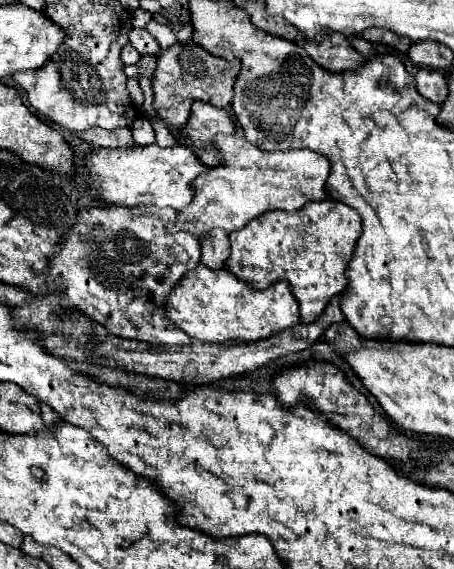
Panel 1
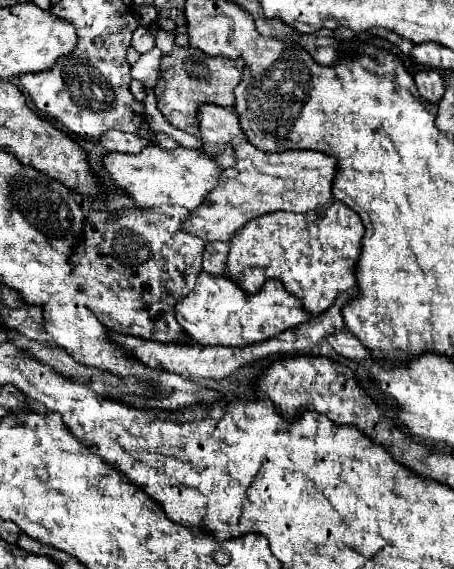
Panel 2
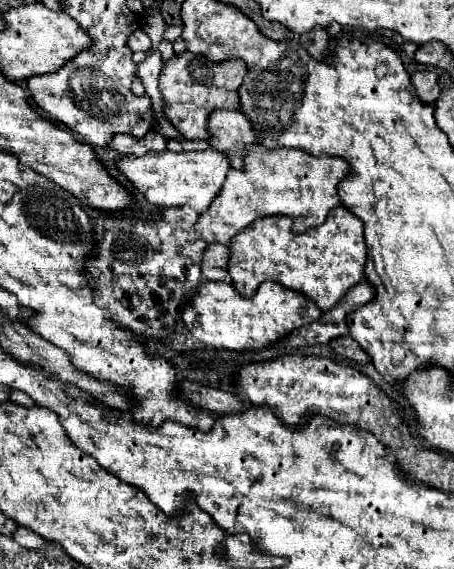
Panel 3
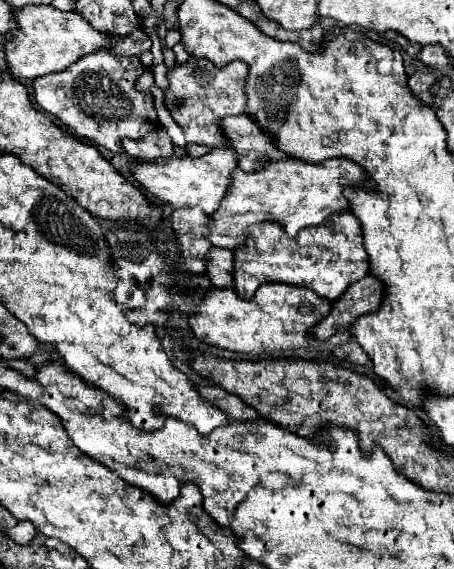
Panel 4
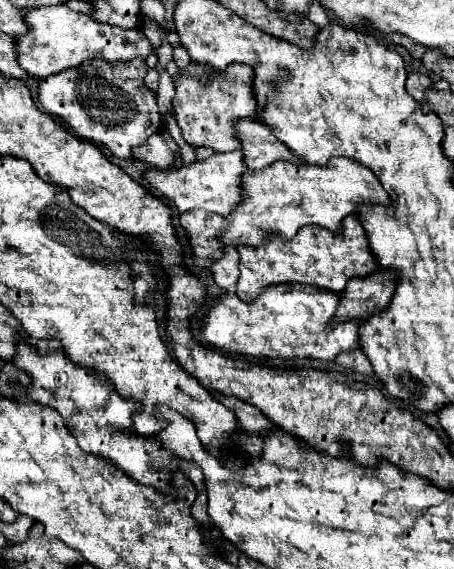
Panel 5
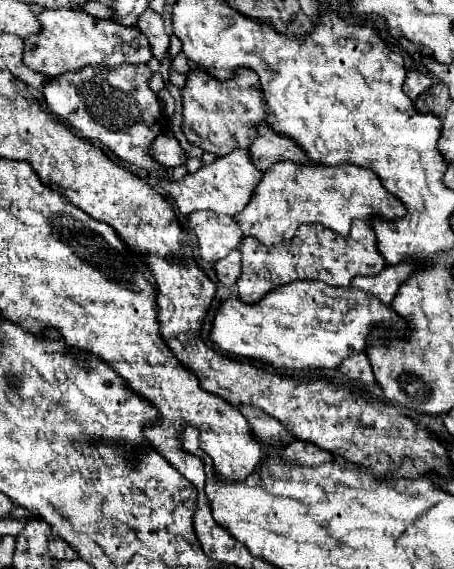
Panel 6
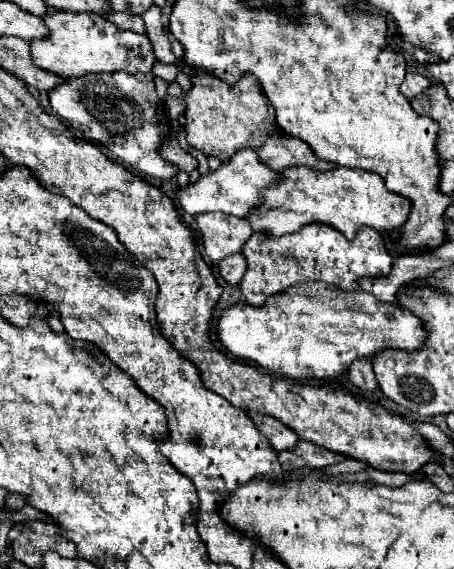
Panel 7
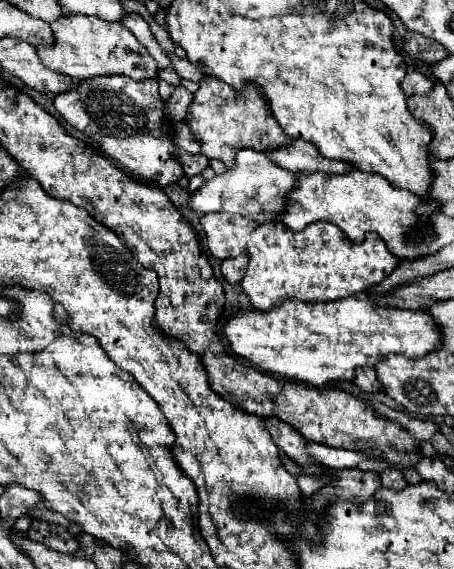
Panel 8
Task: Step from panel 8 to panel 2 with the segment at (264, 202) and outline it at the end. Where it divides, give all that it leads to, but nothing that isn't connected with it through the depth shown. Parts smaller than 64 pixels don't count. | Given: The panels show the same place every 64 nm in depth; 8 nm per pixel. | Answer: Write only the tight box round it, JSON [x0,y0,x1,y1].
[102,146,220,210]

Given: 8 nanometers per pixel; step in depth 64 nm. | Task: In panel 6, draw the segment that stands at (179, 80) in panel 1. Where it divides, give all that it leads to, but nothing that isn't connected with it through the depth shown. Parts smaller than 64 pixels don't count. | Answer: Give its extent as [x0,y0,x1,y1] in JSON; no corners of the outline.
[180,68,264,156]

